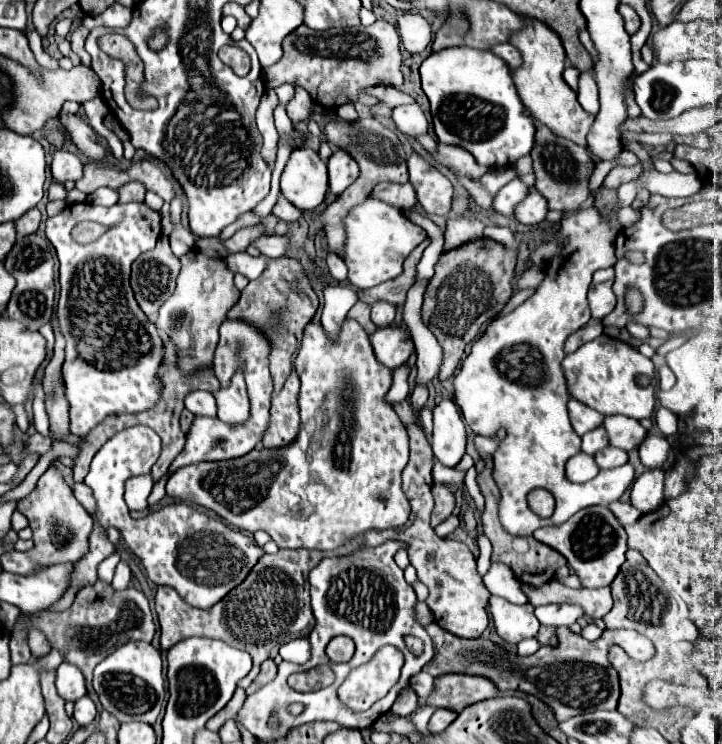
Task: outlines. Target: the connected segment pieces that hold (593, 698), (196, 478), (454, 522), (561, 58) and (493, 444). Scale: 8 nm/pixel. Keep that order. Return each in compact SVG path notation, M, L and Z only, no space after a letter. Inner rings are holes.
M435 622L425 626L425 630L429 632L435 646L433 660L423 668L427 674L431 674L433 678L457 672L485 676L487 680L493 680L499 690L519 690L537 696L553 708L557 722L569 720L577 714L585 714L591 710L615 710L619 700L619 680L615 668L607 660L609 646L617 644L627 654L629 646L651 646L651 642L635 630L605 630L599 640L589 642L581 634L573 634L567 628L557 628L557 646L541 646L531 656L519 656L507 652L505 648L493 644L487 638L465 640L453 636Z
M345 318L345 324L341 324L341 332L337 336L337 340L329 340L329 336L325 336L325 330L321 328L319 322L309 322L305 326L303 332L303 340L301 340L301 348L299 354L295 358L295 370L297 376L301 380L301 394L299 394L299 406L301 406L301 430L299 436L293 444L279 448L279 450L251 450L249 454L235 458L235 460L225 460L225 462L201 462L201 464L191 464L191 466L183 466L179 468L169 480L167 480L167 494L171 498L177 498L181 502L191 502L191 504L199 504L207 510L213 510L217 516L221 516L225 522L237 526L239 530L245 532L257 532L263 530L267 532L279 548L315 548L315 550L333 550L339 548L347 538L355 536L355 534L363 534L371 528L377 530L385 530L385 528L401 528L407 518L409 518L409 502L401 490L401 470L405 468L407 460L409 460L409 444L407 444L407 432L405 426L401 424L401 420L393 409L387 409L385 395L391 386L391 378L393 372L389 368L385 368L383 364L377 362L373 348L369 344L369 336L367 332L351 318Z
M451 514L451 516L449 516L445 522L441 522L441 524L435 528L435 532L437 532L439 536L447 538L447 536L449 536L449 534L451 534L451 532L453 532L453 530L459 526L459 524L461 524L461 522L459 522L459 518L457 518L455 514Z
M523 18L523 28L513 32L509 36L509 42L521 52L521 68L511 70L513 82L517 84L519 98L523 106L529 110L529 114L543 122L547 128L557 132L557 136L563 136L567 140L573 140L575 144L585 146L587 132L595 120L595 116L589 116L581 104L577 102L577 96L571 88L567 88L563 80L563 68L565 68L565 50L561 46L559 36L541 20Z
M477 436L475 438L475 448L479 450L479 454L493 454L499 446L499 438L489 438L489 436Z

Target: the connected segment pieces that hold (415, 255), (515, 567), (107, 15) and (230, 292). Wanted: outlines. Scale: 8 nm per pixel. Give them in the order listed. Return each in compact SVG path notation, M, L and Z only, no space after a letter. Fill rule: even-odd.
M421 246L415 248L409 258L405 260L405 266L403 266L403 274L391 282L384 282L368 291L362 291L359 293L359 299L368 303L373 304L378 300L385 300L393 306L403 306L405 304L405 294L407 290L411 288L411 284L415 282L415 274L417 274L417 264L421 260Z
M487 456L487 458L485 458L485 470L477 474L477 484L479 484L481 494L485 496L485 512L483 512L483 516L481 516L481 522L483 522L483 532L485 532L485 536L487 536L487 538L491 540L491 544L493 544L493 560L499 560L499 562L507 564L507 566L515 572L515 576L519 578L519 582L525 582L525 584L531 584L531 586L541 586L541 584L553 580L557 568L559 568L559 566L565 566L567 560L565 560L557 550L549 548L547 544L537 542L533 536L523 538L525 548L519 548L519 542L521 542L521 540L515 538L515 536L511 536L509 532L505 532L505 530L501 528L499 518L497 518L499 492L497 492L497 486L495 486L495 482L493 482L493 478L491 478L491 470L493 470L493 460L491 460L491 456Z
M115 2L115 4L111 4L101 16L97 16L97 18L89 18L89 16L85 16L83 20L81 20L81 26L85 26L85 28L95 28L95 26L111 26L111 28L127 28L129 26L129 20L131 20L131 8L127 8L127 6L123 6L123 4L119 4L119 2Z
M191 250L181 256L181 264L183 266L177 276L177 288L159 308L155 326L173 340L177 348L177 368L181 374L193 374L199 372L199 368L211 366L213 350L219 340L219 324L227 318L229 308L237 304L241 292L233 284L233 272L221 258L211 258L199 250Z

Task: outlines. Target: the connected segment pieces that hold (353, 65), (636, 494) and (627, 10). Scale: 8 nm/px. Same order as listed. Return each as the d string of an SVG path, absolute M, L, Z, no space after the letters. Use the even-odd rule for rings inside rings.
M377 20L367 28L329 28L325 32L317 32L301 24L301 28L295 28L283 40L283 58L263 72L263 80L267 88L277 88L285 82L297 84L309 92L315 104L327 110L335 110L337 106L357 102L365 106L379 104L379 100L365 94L365 90L383 82L391 86L401 86L403 74L399 68L399 34L395 26L387 20Z
M645 470L631 488L631 504L649 514L663 504L663 470Z
M621 4L621 6L619 6L619 12L621 12L623 20L625 20L625 30L627 30L627 34L635 34L635 32L639 30L639 26L641 26L641 18L639 18L639 14L635 12L635 8L633 8L633 6L627 6L627 4Z

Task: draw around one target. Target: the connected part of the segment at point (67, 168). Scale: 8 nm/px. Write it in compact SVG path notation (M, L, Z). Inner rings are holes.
M65 148L57 150L53 154L53 162L51 162L51 176L55 182L63 184L67 180L77 182L83 176L83 162L75 152L69 152Z

